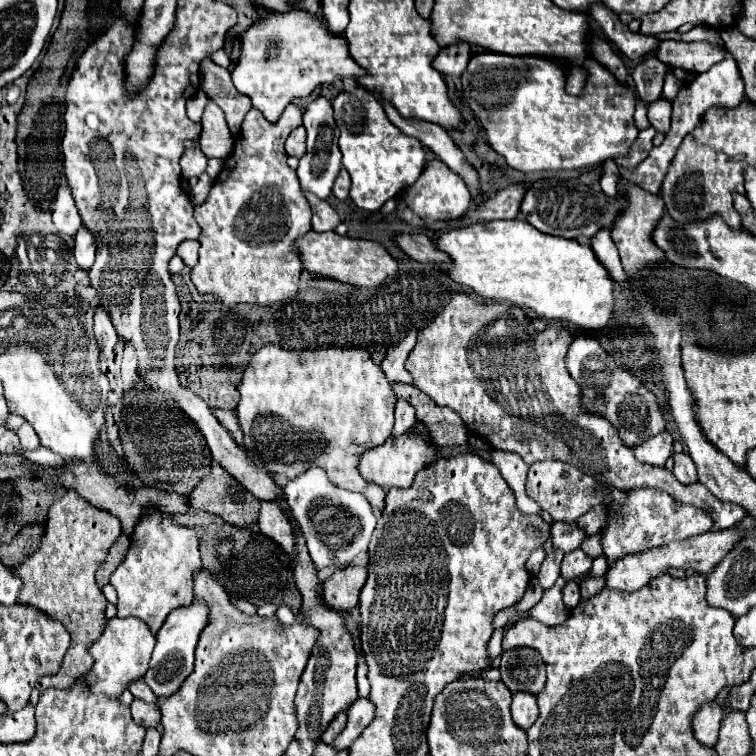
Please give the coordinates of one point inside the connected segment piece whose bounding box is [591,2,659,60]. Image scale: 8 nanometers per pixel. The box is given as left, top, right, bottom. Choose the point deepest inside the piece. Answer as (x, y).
(634, 46)

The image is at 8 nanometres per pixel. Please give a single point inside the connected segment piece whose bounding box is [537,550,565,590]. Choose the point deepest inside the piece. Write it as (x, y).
(549, 572)

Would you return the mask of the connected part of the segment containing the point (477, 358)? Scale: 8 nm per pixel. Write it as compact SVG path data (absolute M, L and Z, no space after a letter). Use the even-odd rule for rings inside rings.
M457 292L451 302L443 308L441 314L435 316L435 320L423 328L417 336L417 344L411 350L405 368L413 374L413 384L425 392L431 400L435 400L439 406L449 406L455 410L469 432L489 442L493 448L517 452L527 464L539 462L539 460L563 460L567 464L573 464L581 472L587 472L595 476L599 482L605 482L615 488L631 490L631 488L655 488L663 490L675 500L681 500L683 504L691 504L697 508L703 508L715 522L717 528L731 528L735 526L743 516L745 510L737 504L723 502L715 498L703 484L681 484L673 472L649 464L641 464L633 456L633 448L619 442L619 436L615 428L599 418L599 416L585 416L581 404L579 404L579 386L571 378L571 374L565 368L565 354L571 344L571 332L563 326L549 326L543 332L535 332L535 336L527 336L529 320L523 314L519 306L507 304L507 302L491 302L483 304L471 298L465 292ZM509 318L515 322L515 340L507 342L507 322Z

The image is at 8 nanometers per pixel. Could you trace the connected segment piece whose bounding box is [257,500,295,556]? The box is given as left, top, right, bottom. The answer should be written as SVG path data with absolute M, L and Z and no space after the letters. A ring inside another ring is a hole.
M261 502L261 512L259 512L259 530L261 534L269 536L271 540L275 540L289 556L295 550L295 538L291 532L291 524L289 518L285 516L285 512L277 506L277 502Z

